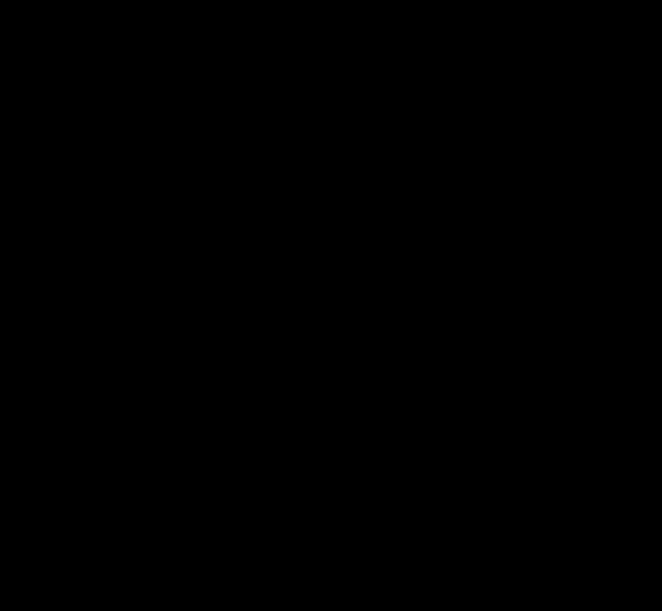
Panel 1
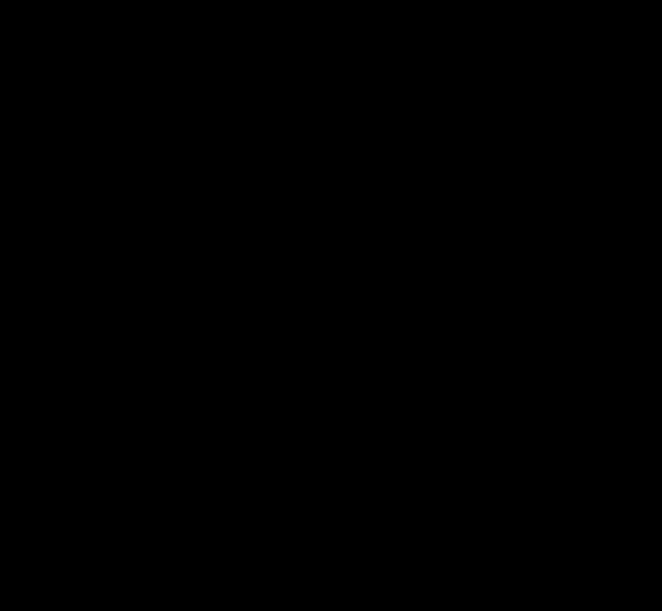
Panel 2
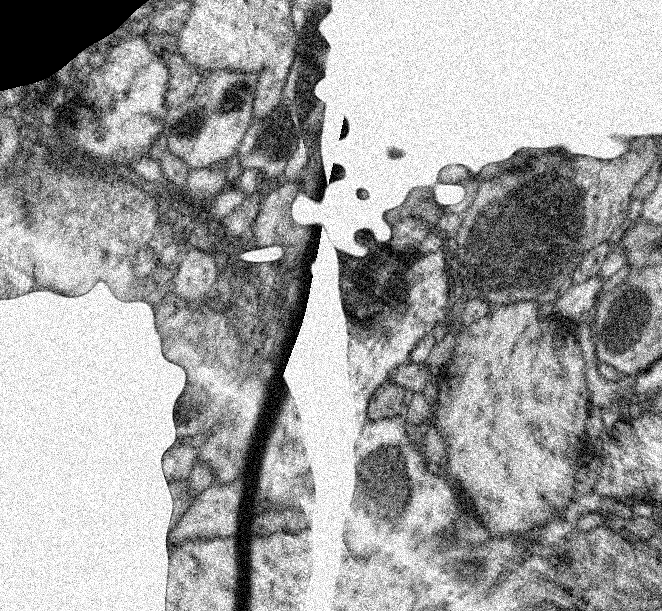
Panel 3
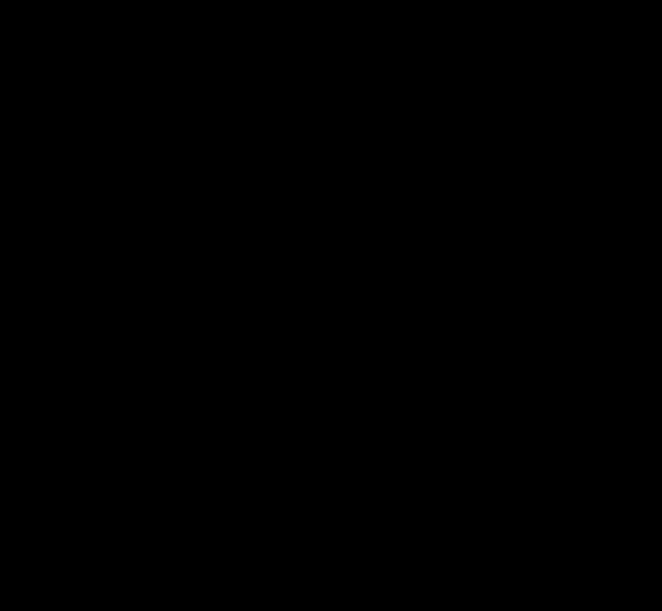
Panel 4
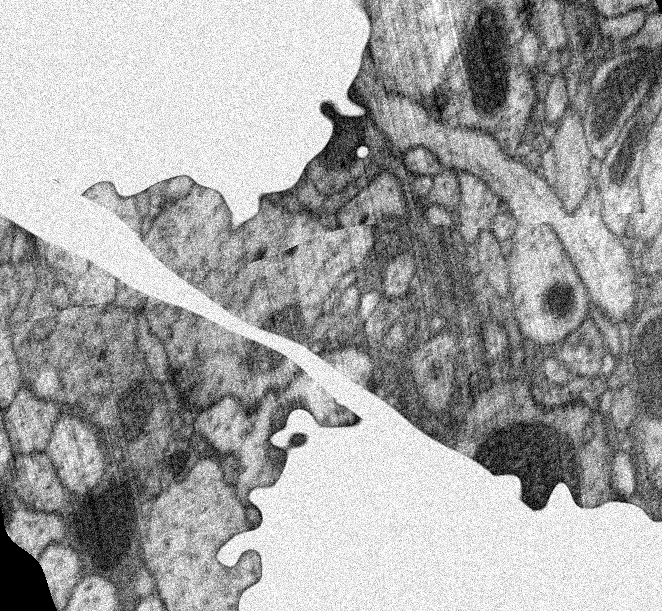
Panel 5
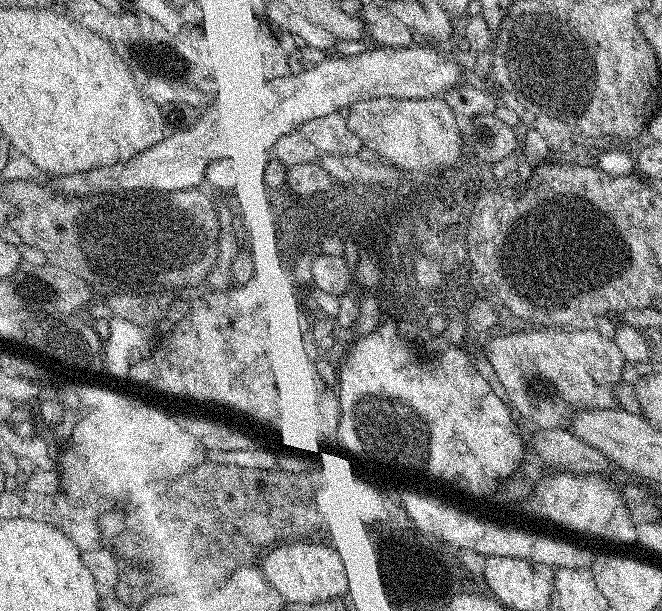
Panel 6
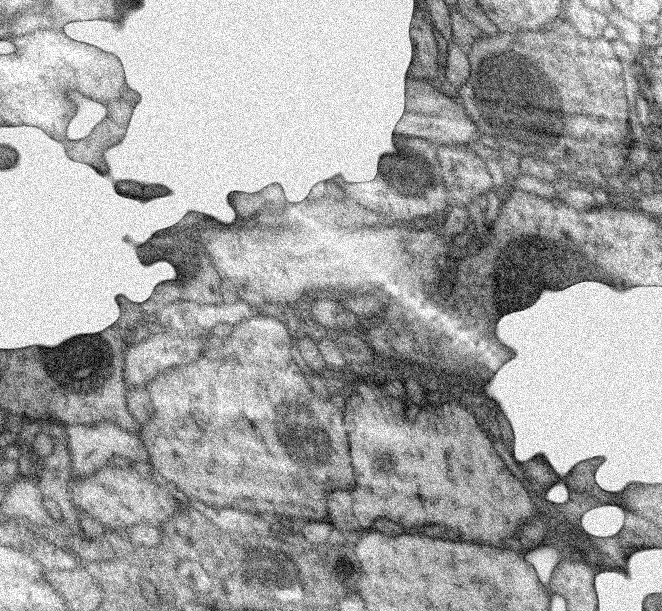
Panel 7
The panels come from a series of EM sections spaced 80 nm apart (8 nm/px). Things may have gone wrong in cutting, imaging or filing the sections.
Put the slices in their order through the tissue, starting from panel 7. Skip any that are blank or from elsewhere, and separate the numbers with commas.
7, 5, 6, 3

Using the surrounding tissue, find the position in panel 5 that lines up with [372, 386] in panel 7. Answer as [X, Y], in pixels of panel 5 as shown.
[358, 364]

